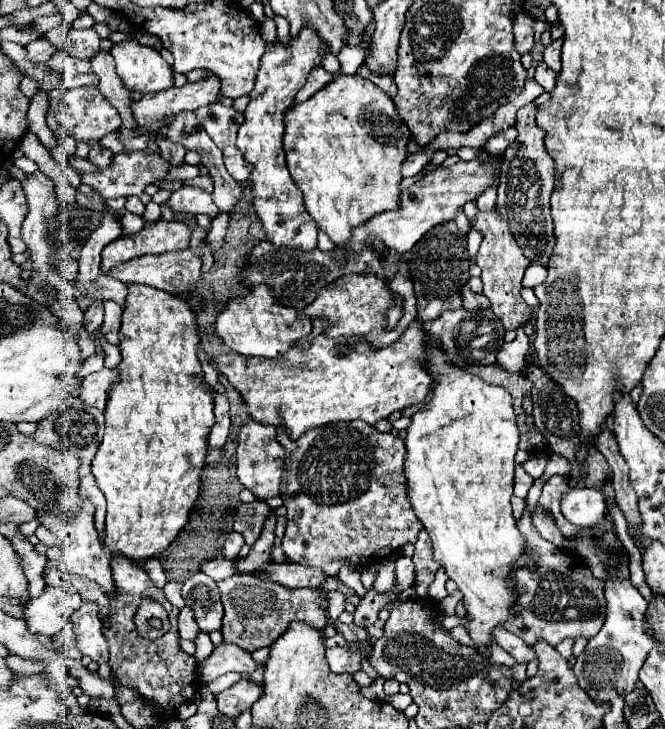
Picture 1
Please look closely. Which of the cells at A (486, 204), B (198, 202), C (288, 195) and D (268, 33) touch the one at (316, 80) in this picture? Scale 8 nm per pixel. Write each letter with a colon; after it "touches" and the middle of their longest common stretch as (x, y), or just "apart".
A: apart
B: apart
C: touches (305, 83)
D: apart

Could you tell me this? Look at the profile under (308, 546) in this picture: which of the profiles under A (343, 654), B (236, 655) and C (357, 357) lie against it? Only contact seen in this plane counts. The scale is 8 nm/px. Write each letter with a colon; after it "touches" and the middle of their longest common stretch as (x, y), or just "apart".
A: apart
B: apart
C: touches (324, 425)

